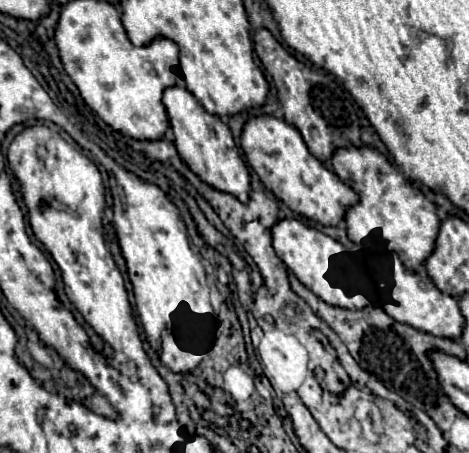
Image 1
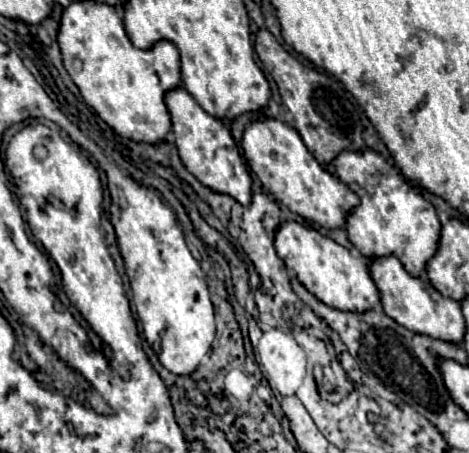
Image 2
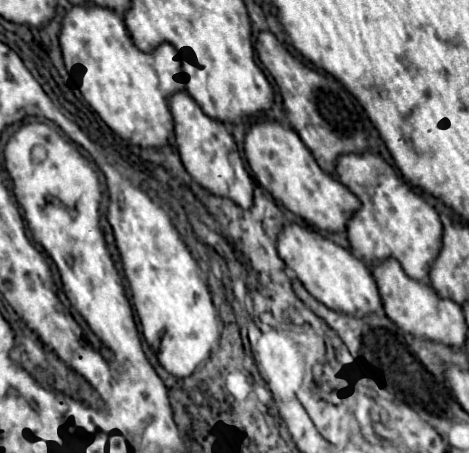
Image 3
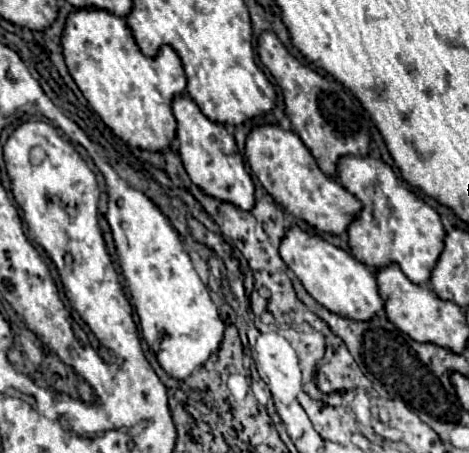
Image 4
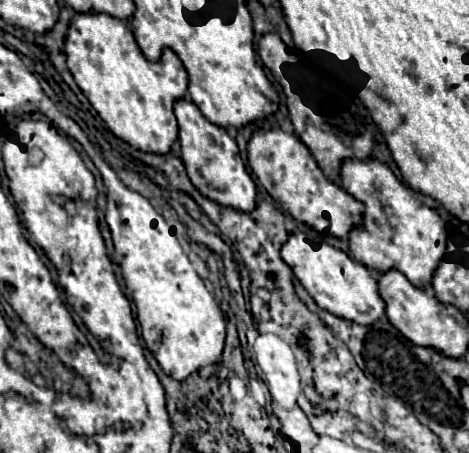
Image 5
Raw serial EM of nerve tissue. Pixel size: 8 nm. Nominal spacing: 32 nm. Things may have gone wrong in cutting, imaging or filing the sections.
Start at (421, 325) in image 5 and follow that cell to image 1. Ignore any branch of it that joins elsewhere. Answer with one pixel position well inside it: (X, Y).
(414, 299)

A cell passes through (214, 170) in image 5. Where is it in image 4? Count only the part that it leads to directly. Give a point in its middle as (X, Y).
(210, 155)

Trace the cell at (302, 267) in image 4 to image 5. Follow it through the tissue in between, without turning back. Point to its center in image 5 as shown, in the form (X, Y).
(339, 285)

